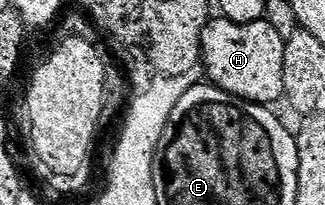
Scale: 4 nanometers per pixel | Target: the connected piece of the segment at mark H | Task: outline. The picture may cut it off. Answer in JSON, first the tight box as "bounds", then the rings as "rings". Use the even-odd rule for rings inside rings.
{"bounds":[199,18,285,106],"rings":[[[223,18],[208,20],[204,25],[204,31],[200,33],[199,51],[204,52],[202,56],[202,68],[207,79],[215,84],[217,88],[224,92],[229,92],[231,96],[238,97],[239,100],[249,100],[251,104],[263,104],[265,106],[275,105],[275,100],[284,96],[283,86],[283,52],[285,37],[274,30],[267,20],[255,20],[251,24],[239,24],[230,22]]]}

